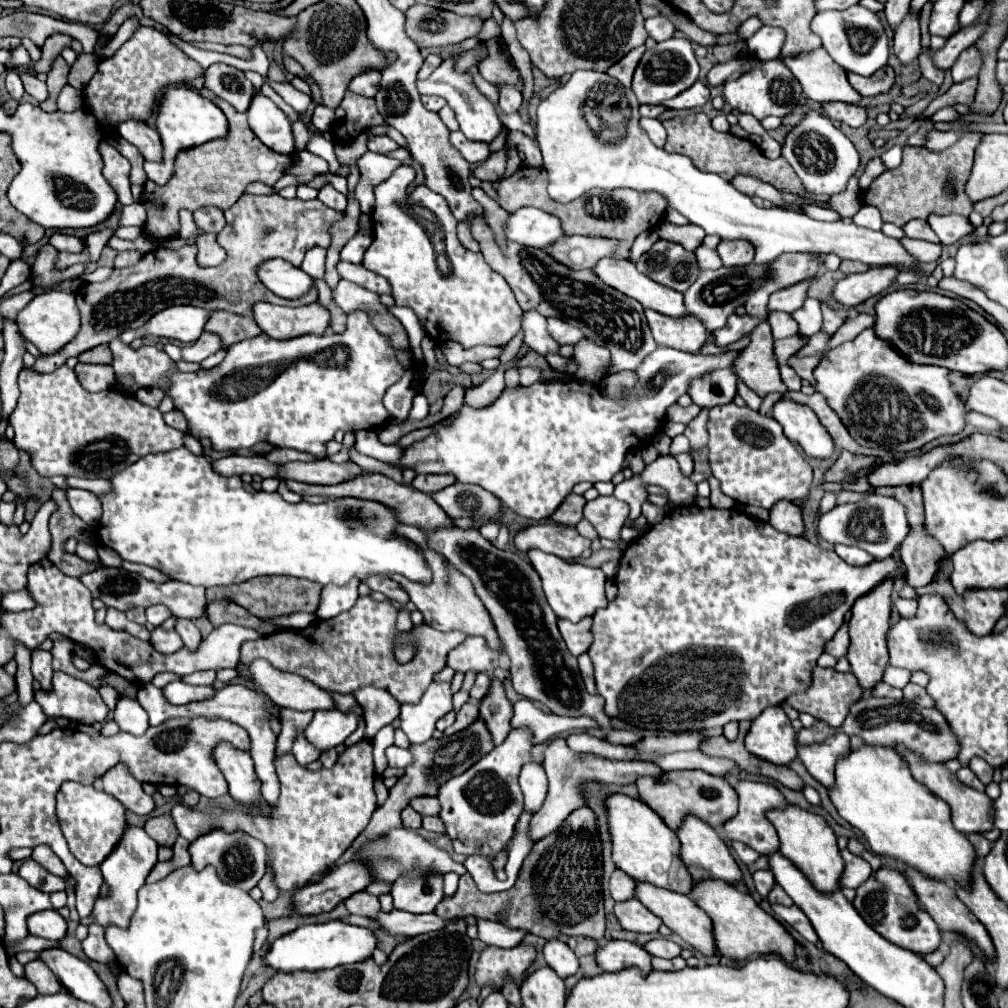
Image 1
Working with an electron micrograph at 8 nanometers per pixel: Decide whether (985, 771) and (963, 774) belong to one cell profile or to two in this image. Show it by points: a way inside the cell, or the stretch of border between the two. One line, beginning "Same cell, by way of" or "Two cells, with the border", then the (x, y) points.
Two cells, with the border (967, 766), (971, 768), (971, 770), (977, 775), (977, 778), (979, 778), (979, 780), (981, 780), (981, 782), (983, 782), (983, 784), (986, 785)

